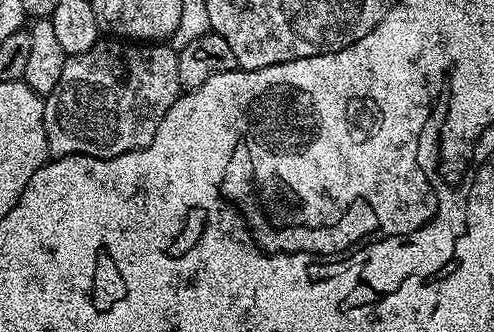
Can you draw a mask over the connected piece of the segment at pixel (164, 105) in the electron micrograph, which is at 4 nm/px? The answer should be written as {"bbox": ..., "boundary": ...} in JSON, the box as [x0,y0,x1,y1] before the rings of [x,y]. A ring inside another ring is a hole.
{"bbox":[44,38,183,158],"boundary":[[[102,38],[97,44],[79,56],[67,56],[64,62],[64,70],[60,73],[60,82],[56,82],[56,90],[52,90],[45,97],[44,106],[44,134],[48,138],[51,157],[60,156],[99,156],[100,158],[112,158],[125,152],[131,152],[137,148],[148,146],[152,138],[156,138],[156,130],[160,122],[164,122],[164,114],[168,114],[171,106],[178,101],[183,91],[180,82],[180,70],[178,69],[178,53],[166,42],[127,42],[122,38]]]}

